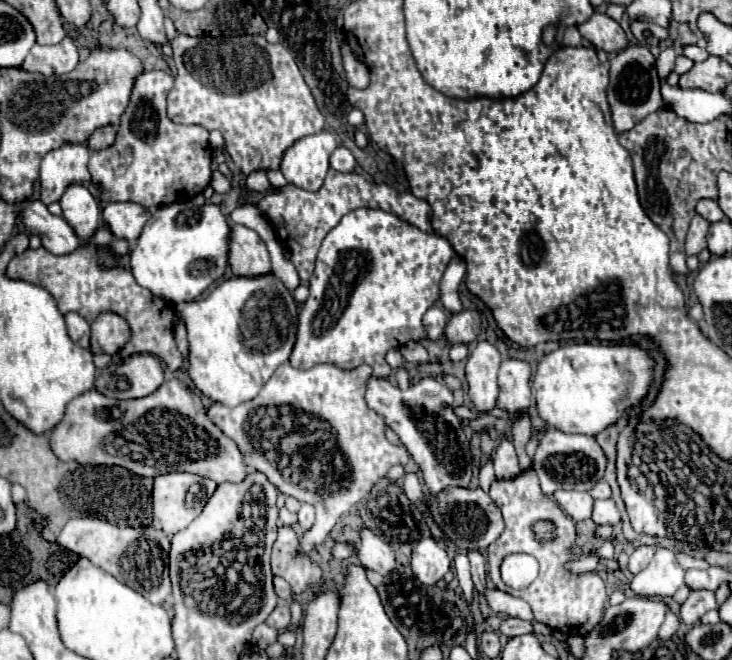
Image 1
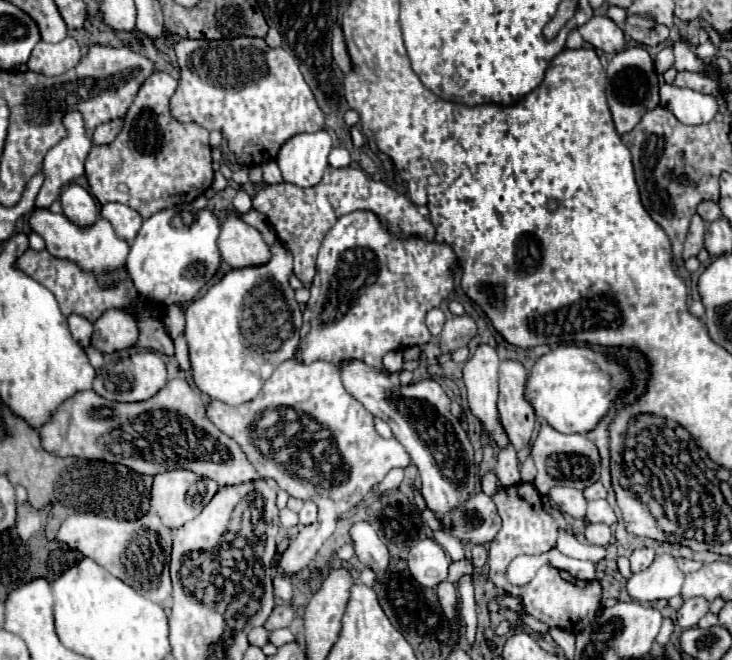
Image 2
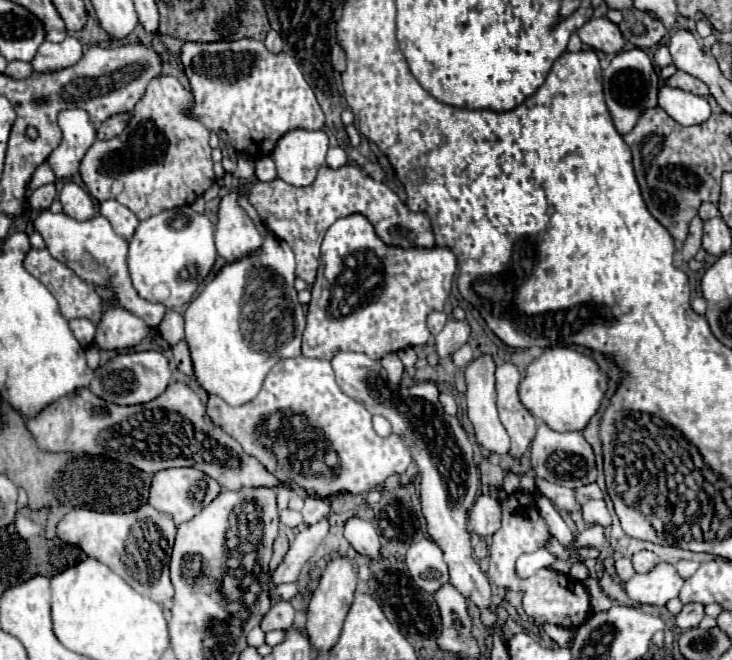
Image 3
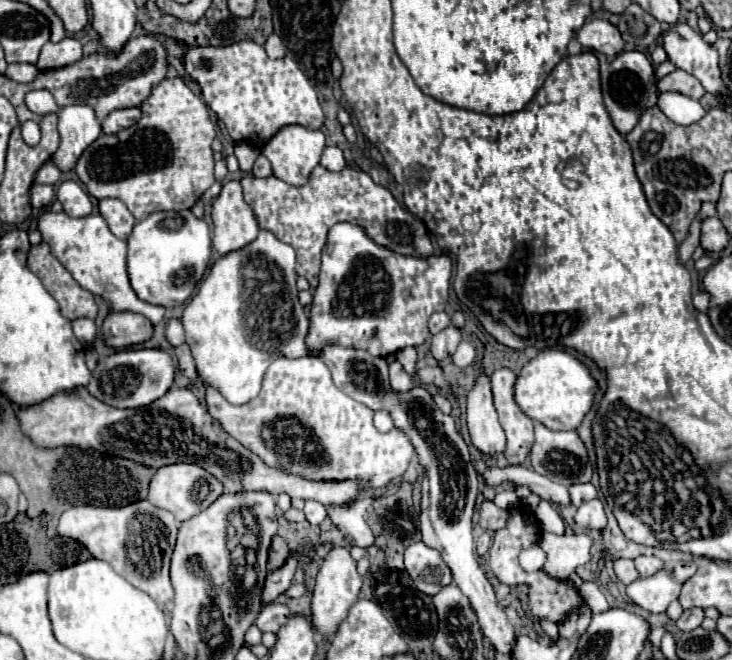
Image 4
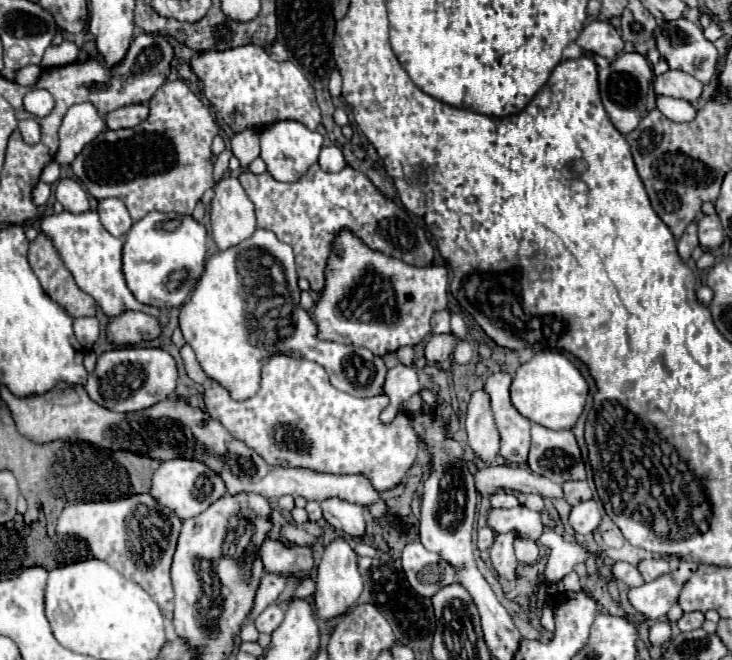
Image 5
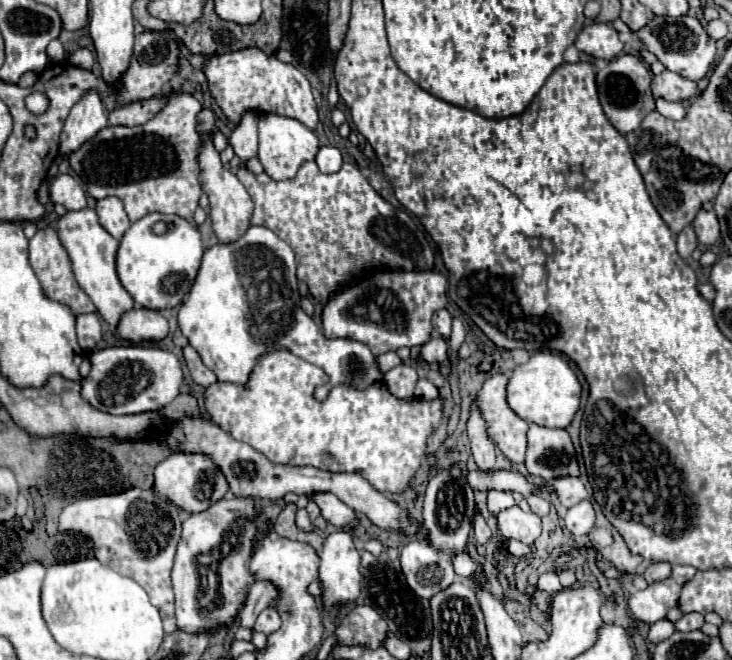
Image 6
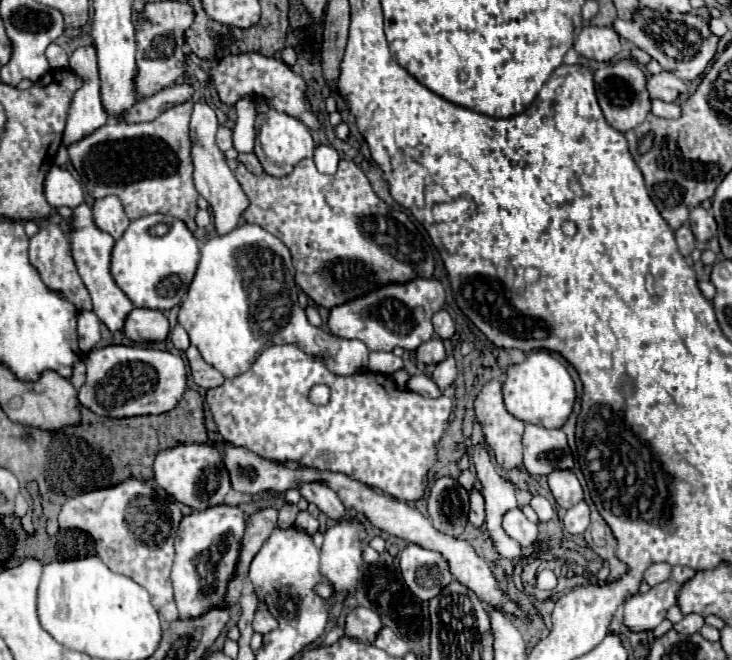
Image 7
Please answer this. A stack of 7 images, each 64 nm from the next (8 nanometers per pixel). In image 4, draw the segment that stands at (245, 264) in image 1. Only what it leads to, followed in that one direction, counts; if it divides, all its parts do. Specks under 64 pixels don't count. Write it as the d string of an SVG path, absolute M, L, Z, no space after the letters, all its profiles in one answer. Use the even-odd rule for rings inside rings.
M226 182L212 204L212 244L220 254L228 254L250 244L258 234L252 208L244 202L238 182ZM238 216L238 220L234 220Z

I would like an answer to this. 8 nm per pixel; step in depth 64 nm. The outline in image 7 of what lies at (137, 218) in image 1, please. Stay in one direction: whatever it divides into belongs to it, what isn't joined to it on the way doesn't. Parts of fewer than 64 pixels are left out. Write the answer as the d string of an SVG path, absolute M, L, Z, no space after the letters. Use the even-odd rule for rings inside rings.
M108 196L94 202L94 222L102 232L108 232L114 240L118 240L128 228L128 216L122 208L122 202L116 196Z

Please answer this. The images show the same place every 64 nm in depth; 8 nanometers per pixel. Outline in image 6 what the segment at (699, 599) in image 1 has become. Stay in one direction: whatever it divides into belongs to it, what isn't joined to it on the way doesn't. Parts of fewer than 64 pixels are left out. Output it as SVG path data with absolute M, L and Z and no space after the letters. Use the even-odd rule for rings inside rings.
M692 612L692 614L684 614L674 626L676 626L676 630L680 630L680 632L692 632L692 630L700 630L702 624L704 624L704 616Z

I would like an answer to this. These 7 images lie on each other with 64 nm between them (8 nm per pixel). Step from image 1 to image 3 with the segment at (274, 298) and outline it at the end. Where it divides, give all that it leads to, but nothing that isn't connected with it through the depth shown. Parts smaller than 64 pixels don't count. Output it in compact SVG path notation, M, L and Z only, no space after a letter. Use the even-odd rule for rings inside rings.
M262 230L262 246L236 262L226 262L212 282L204 286L204 290L188 304L184 312L186 322L186 342L192 352L194 374L200 386L208 394L216 394L226 400L230 406L242 406L256 398L262 388L266 376L266 362L258 362L258 352L266 354L266 358L294 358L300 356L302 332L306 326L306 316L302 304L296 298L294 288L294 252L292 248L276 238L272 232Z

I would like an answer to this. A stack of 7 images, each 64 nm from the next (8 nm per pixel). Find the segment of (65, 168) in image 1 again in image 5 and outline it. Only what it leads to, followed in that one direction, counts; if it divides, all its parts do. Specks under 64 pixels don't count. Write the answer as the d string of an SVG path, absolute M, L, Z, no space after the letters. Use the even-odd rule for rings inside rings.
M92 102L74 104L60 126L60 148L56 154L58 164L70 164L76 154L92 142L106 128L104 118ZM41 181L36 184L36 188L34 188L34 202L38 204L38 206L44 206L50 198L51 189L48 184L42 184Z

